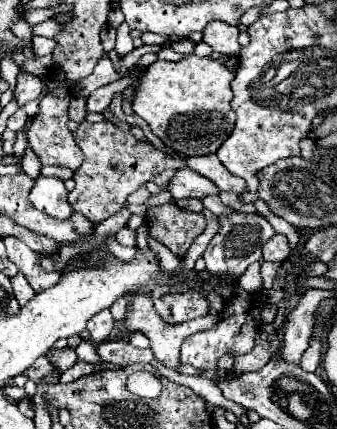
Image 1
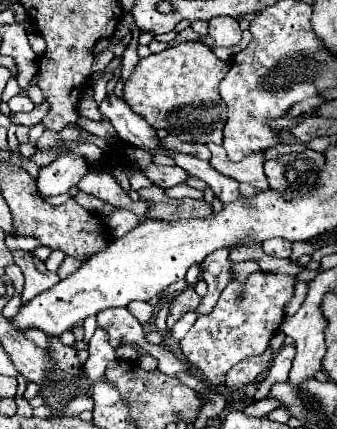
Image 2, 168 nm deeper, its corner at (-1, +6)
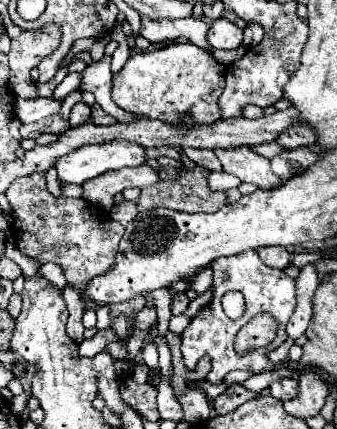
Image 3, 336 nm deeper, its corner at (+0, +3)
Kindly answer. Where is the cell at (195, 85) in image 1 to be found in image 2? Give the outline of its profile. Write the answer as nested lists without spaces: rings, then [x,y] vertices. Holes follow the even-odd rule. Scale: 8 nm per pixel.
[[[181,42],[139,60],[131,78],[125,82],[123,100],[133,112],[147,118],[151,126],[163,128],[179,140],[221,144],[227,104],[219,96],[219,82],[225,78],[227,70],[229,62],[219,60],[209,46],[201,42]]]

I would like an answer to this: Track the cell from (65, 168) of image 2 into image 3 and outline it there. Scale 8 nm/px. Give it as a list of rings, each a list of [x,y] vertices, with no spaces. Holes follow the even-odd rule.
[[[110,141],[102,145],[84,145],[82,149],[58,159],[58,177],[62,183],[82,185],[106,171],[136,167],[146,163],[146,149],[130,141]]]

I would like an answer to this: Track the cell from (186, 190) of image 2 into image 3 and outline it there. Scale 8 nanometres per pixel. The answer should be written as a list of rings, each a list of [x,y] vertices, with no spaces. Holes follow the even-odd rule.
[[[210,173],[210,189],[214,191],[228,191],[232,187],[238,187],[240,181],[228,173]]]

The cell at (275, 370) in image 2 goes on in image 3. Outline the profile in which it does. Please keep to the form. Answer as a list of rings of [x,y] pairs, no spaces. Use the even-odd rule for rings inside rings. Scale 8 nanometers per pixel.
[[[286,377],[286,379],[280,379],[276,383],[270,385],[270,395],[274,399],[280,399],[280,401],[288,401],[288,399],[294,399],[298,395],[298,381],[292,379],[292,377]]]

